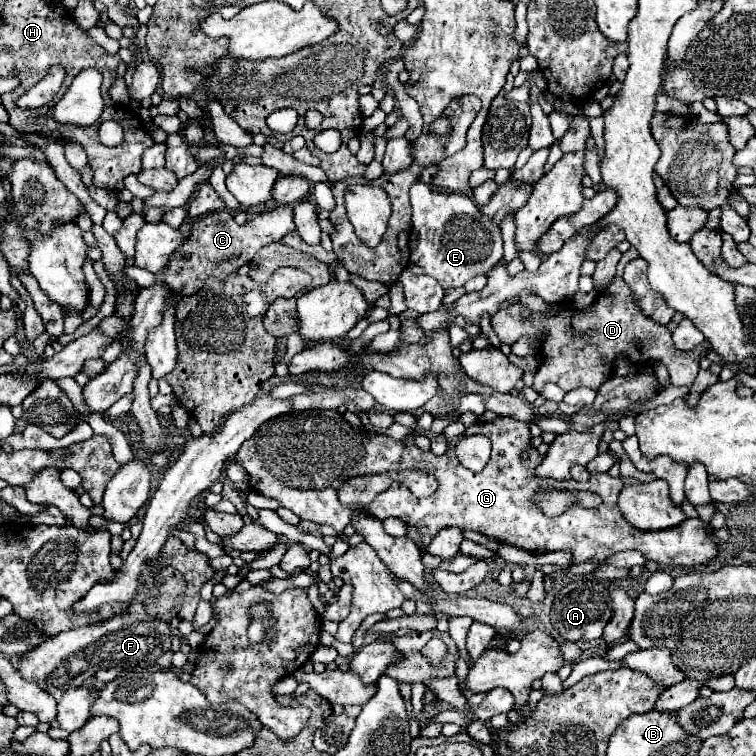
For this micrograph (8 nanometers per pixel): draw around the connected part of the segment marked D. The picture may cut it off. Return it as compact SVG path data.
M629 248L623 254L623 258L617 264L617 274L613 282L599 294L599 304L595 302L587 310L575 310L571 304L549 304L547 312L531 312L531 316L523 320L521 312L525 312L527 306L517 302L507 310L499 310L495 318L491 318L495 334L505 344L517 342L521 336L543 334L539 348L543 362L539 364L533 382L533 388L537 392L541 392L547 382L559 384L565 392L577 386L599 390L599 386L611 378L617 356L625 356L629 362L659 360L665 364L671 384L675 386L693 384L699 372L699 356L703 354L703 350L701 348L695 348L691 352L675 350L669 330L641 314L641 310L635 306L635 300L631 298L627 284L621 278L625 264L635 260L637 256L639 252L635 248Z

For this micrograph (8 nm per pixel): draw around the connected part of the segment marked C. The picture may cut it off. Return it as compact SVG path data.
M287 206L257 214L253 220L247 220L243 226L239 226L233 220L233 214L227 210L207 214L193 222L187 240L179 246L179 250L171 254L171 260L163 274L163 282L167 282L171 288L175 288L185 296L195 294L197 290L203 288L207 278L213 276L227 280L231 272L239 270L243 264L249 264L259 248L271 242L279 242L291 230L295 230L295 224L293 224L293 212Z

